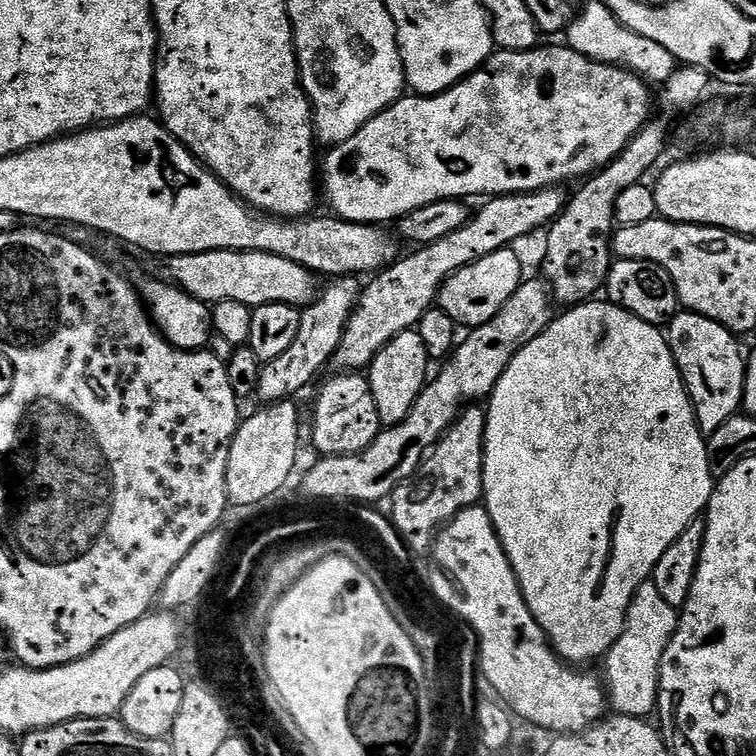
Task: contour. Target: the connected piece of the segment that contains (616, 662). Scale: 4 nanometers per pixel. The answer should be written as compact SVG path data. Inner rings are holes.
M651 582L643 584L634 594L628 607L624 632L614 642L608 655L603 657L602 680L606 685L606 700L611 711L618 716L651 717L656 708L656 699L662 696L660 690L660 663L668 642L676 632L678 610L662 598L658 586Z

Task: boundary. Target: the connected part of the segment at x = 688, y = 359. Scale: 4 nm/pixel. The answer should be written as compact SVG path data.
M687 310L677 311L668 320L666 335L688 397L692 399L700 431L707 434L718 430L743 405L746 356L740 353L740 344L736 341L739 339L726 326Z

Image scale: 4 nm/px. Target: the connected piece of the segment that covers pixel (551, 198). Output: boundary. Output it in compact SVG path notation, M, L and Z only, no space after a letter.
M560 186L539 188L536 192L513 192L507 196L494 196L480 208L480 213L473 215L454 234L446 234L433 244L426 244L412 250L409 256L401 255L395 262L379 274L373 275L369 284L363 287L360 302L352 309L352 317L348 320L346 330L342 334L342 342L338 342L338 350L332 356L331 367L336 370L364 370L371 365L372 359L379 354L398 334L411 332L419 324L422 314L427 308L437 303L440 288L451 272L462 270L473 264L478 258L486 258L486 254L494 254L498 250L515 245L515 240L528 236L531 232L547 229L559 218L566 207L566 192Z

